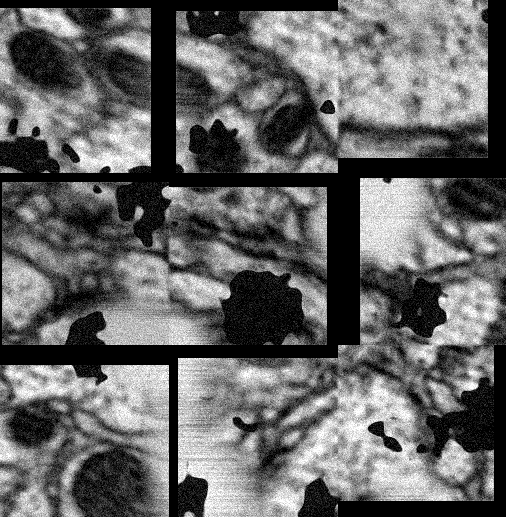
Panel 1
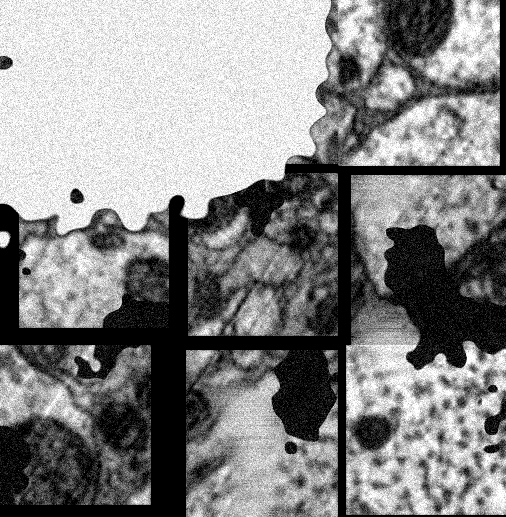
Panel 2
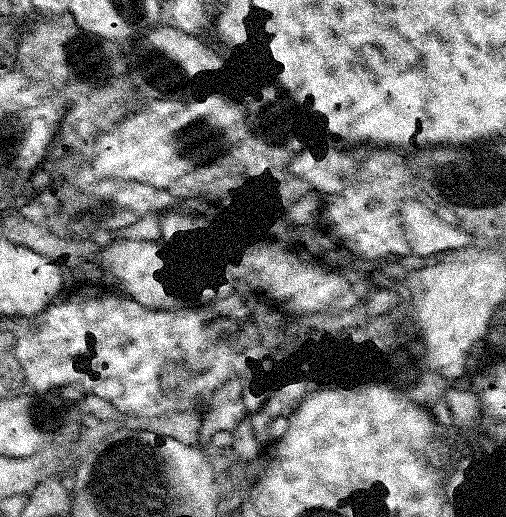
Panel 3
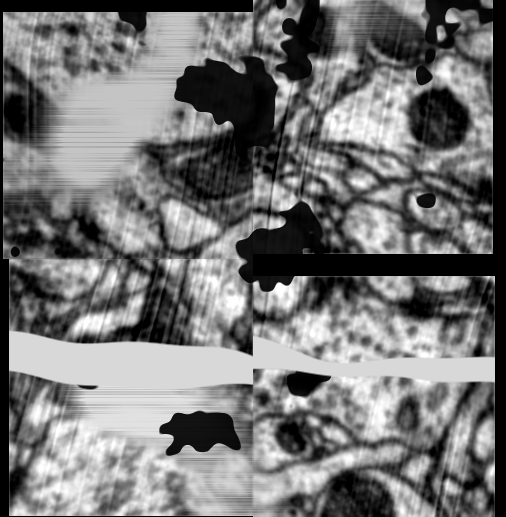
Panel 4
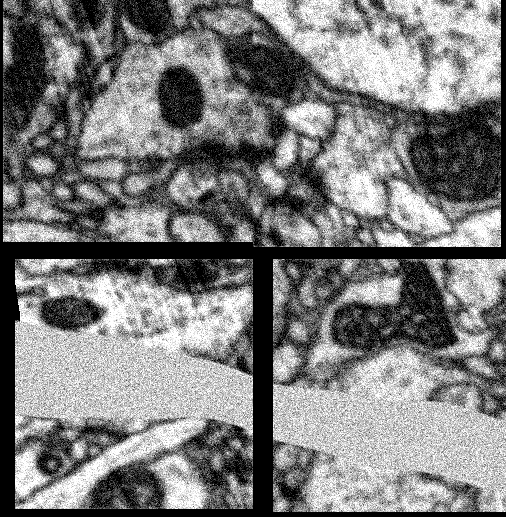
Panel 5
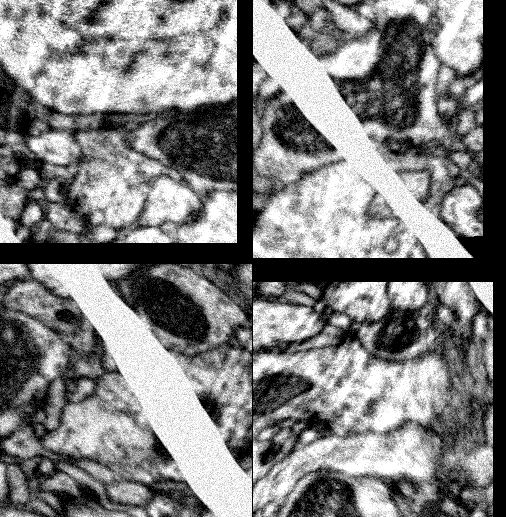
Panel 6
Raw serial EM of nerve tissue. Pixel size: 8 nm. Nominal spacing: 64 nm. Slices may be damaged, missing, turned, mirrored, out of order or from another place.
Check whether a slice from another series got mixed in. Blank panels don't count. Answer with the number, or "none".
2

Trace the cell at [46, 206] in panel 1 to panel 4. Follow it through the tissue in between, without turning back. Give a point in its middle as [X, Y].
[293, 126]

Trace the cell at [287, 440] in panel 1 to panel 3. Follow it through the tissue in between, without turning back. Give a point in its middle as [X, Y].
[279, 426]

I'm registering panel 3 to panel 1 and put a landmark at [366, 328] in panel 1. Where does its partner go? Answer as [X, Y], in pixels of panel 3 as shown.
[326, 310]

